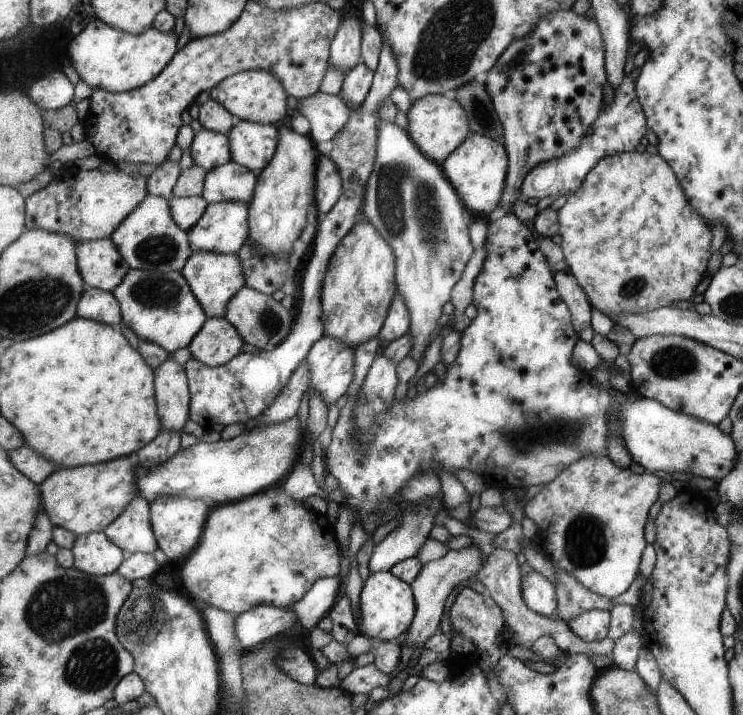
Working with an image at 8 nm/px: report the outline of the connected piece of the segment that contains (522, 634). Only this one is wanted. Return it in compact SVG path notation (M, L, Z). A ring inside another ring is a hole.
M495 548L489 556L484 558L482 566L475 574L475 578L485 587L485 593L489 594L492 602L501 608L506 623L505 627L512 635L514 642L518 643L519 646L527 646L537 638L548 635L559 650L567 656L577 654L609 656L612 653L613 640L608 636L602 640L587 643L575 637L575 634L568 628L565 621L545 618L527 608L521 597L522 576L519 572L515 554Z

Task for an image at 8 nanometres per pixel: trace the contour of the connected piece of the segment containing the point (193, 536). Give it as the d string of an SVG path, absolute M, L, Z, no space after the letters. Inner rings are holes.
M188 497L159 498L156 502L148 504L148 512L151 518L152 534L169 563L177 558L185 558L189 550L200 541L201 528L204 528L203 522L207 516L207 506L203 500Z

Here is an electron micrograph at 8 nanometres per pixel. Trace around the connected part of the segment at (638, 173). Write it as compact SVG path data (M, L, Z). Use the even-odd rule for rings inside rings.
M629 151L619 154L612 154L603 157L589 170L588 175L581 182L580 189L575 190L559 210L556 211L558 217L558 235L561 237L560 248L563 251L565 265L570 274L576 278L576 282L584 288L585 294L588 295L589 302L594 309L600 311L611 321L620 314L640 313L643 311L655 310L656 308L668 307L679 300L691 301L691 294L695 286L699 286L701 276L705 274L707 260L711 256L711 229L705 224L705 219L689 206L688 199L685 198L684 191L681 190L679 180L675 172L669 168L668 162L658 154L651 154L643 151Z

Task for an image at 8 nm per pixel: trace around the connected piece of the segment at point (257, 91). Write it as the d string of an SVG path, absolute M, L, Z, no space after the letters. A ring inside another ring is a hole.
M249 70L240 71L226 77L213 89L207 92L215 103L219 103L224 110L239 120L245 120L262 124L275 124L287 114L287 94L283 92L283 84L268 71Z

